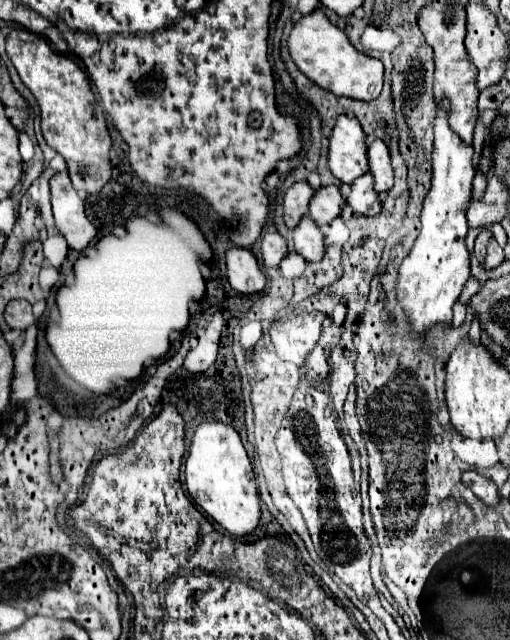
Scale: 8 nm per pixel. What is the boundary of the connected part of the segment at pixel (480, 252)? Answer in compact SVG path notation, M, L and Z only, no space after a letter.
M480 230L478 238L476 238L476 250L474 250L474 254L476 254L476 258L480 262L484 260L484 252L486 252L486 246L488 246L490 238L492 238L492 232L490 230Z

